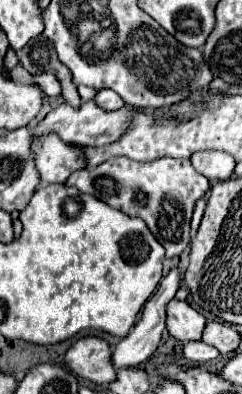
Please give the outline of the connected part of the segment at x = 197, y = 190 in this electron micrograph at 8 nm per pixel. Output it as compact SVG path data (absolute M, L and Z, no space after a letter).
M111 158L91 170L85 168L81 172L75 172L75 176L69 176L67 184L77 186L81 192L89 192L89 194L97 196L99 200L107 202L113 208L123 210L129 216L137 216L137 218L145 220L145 224L149 226L153 236L157 236L159 244L167 250L167 258L179 256L187 248L193 206L209 190L209 180L191 166L191 160L175 160L175 158L161 158L155 162L135 162L131 158Z

